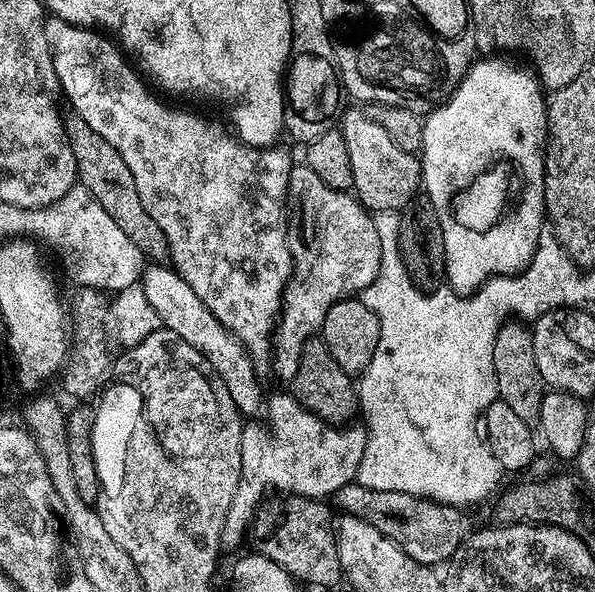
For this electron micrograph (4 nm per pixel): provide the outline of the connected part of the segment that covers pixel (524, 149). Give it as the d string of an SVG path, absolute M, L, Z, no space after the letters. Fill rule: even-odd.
M479 58L472 63L469 71L465 74L465 78L460 82L459 89L447 99L446 102L440 104L434 112L430 113L423 121L423 147L421 149L421 188L425 193L427 191L426 199L433 206L433 210L437 214L437 218L441 222L441 230L443 231L443 241L445 242L445 262L443 265L447 268L447 282L451 286L452 292L456 292L458 296L469 296L472 292L476 292L482 284L492 280L495 276L516 276L517 273L522 272L524 268L529 266L529 262L533 258L533 254L537 250L537 242L539 235L545 230L545 209L543 206L543 172L540 169L539 149L540 137L547 133L547 100L545 99L544 91L541 89L539 82L528 72L518 72L509 64L505 64L501 58Z

